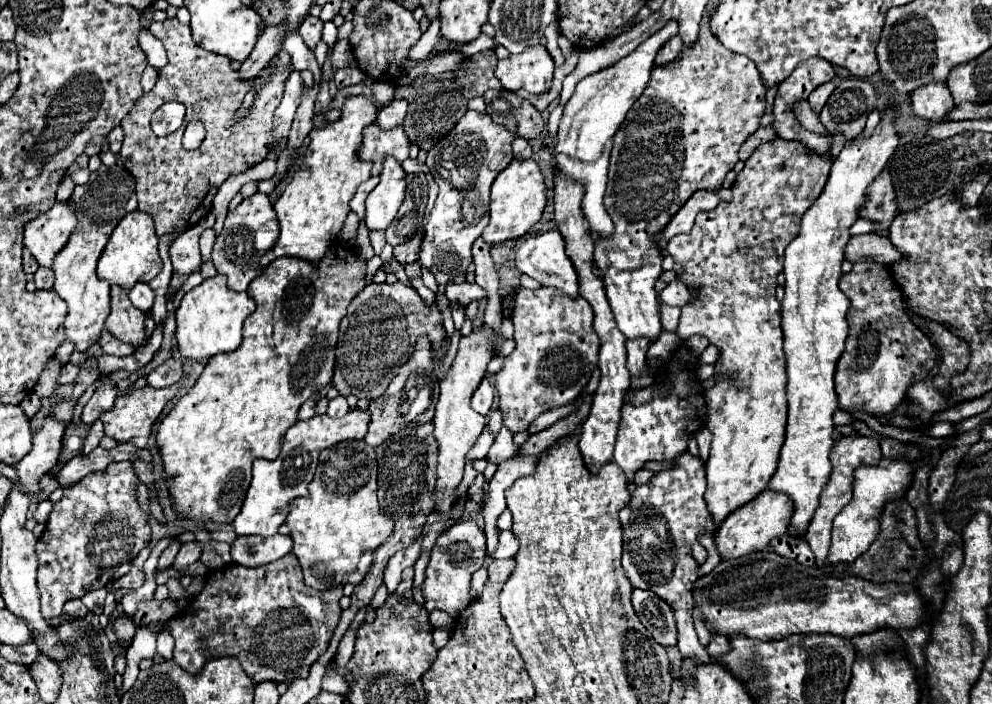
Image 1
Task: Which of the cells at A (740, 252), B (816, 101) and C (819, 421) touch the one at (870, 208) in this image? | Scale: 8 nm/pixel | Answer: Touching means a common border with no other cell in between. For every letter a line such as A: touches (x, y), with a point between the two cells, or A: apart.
A: apart
B: apart
C: touches (867, 192)

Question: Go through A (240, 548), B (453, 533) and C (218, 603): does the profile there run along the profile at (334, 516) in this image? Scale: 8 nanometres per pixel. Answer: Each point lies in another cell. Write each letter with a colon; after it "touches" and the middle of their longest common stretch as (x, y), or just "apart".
A: touches (292, 542)
B: apart
C: touches (303, 577)

